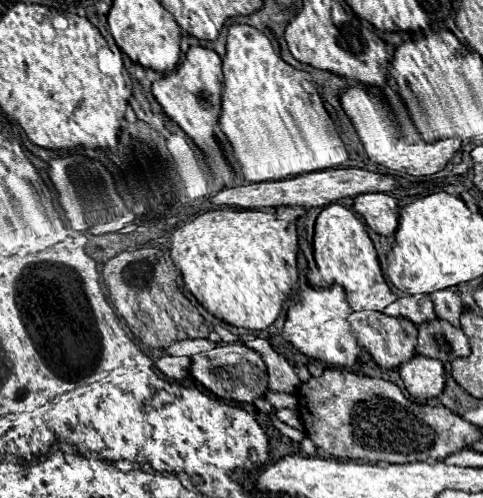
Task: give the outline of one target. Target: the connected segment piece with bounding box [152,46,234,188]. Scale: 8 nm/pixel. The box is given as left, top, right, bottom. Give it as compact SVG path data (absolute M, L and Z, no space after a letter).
M190 46L186 60L170 74L160 78L152 84L152 94L160 102L162 110L168 114L170 120L174 120L192 140L194 144L206 154L206 162L214 174L216 184L222 188L232 182L232 170L226 162L226 158L220 152L220 146L216 144L214 128L218 124L220 116L220 96L222 96L224 76L222 76L222 60L212 48L204 46Z

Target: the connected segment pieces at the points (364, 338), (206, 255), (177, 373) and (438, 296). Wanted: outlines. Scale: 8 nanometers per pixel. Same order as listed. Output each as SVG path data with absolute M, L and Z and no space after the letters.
M362 310L362 312L352 312L348 316L348 322L352 326L356 342L372 354L374 362L380 368L386 368L386 370L398 368L400 364L408 362L414 356L418 330L408 318L392 318L392 316L386 316L382 312L364 312Z
M208 210L178 228L170 238L170 258L184 276L186 288L216 318L246 330L264 330L278 318L280 308L298 280L298 236L288 234L288 222L262 210Z
M166 354L156 362L156 368L170 380L184 380L190 370L190 358L176 358Z
M438 290L430 294L430 300L434 304L434 312L440 320L448 320L454 326L460 326L460 314L462 314L462 302L460 296L454 290Z

